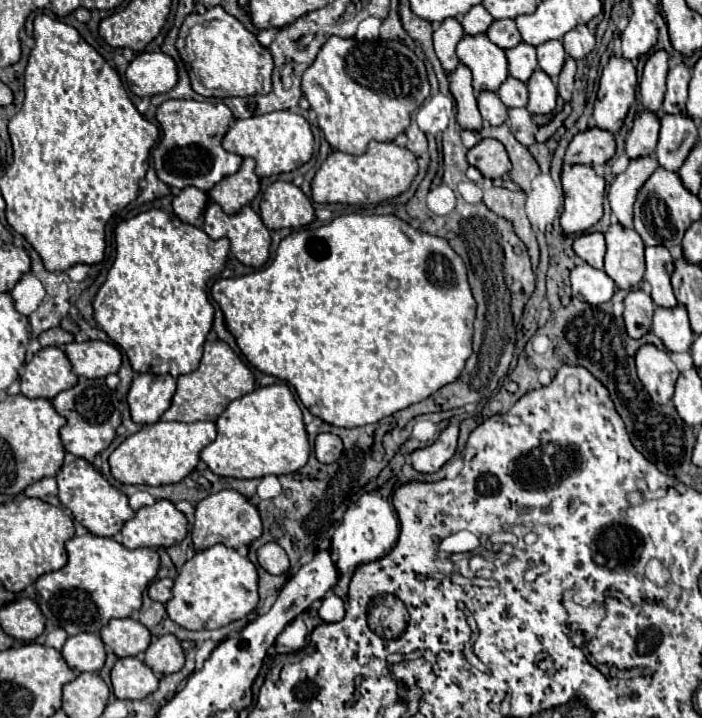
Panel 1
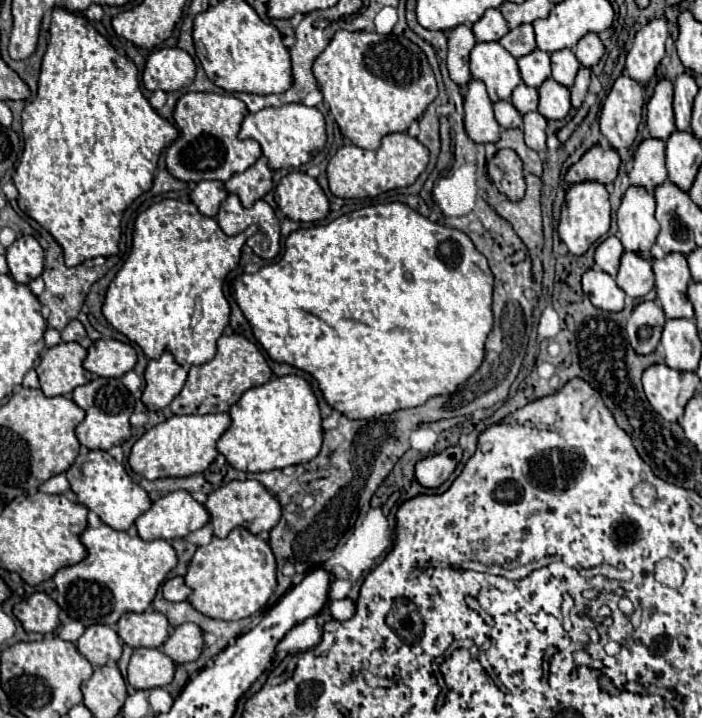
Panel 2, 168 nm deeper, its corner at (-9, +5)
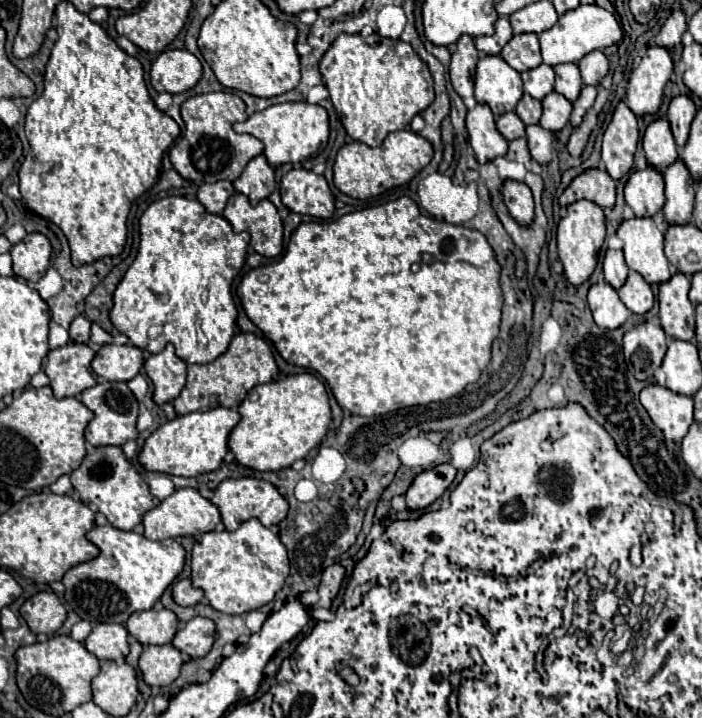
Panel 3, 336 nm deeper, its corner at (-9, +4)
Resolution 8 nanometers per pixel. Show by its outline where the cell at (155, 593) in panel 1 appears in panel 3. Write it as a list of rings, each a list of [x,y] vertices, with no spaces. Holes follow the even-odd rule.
[[[179,579],[173,583],[173,599],[177,605],[193,607],[203,599],[203,591],[191,585],[191,579]]]

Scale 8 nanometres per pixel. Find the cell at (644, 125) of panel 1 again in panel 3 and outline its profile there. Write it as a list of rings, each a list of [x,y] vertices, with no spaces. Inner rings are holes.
[[[651,165],[645,171],[631,173],[625,185],[625,203],[633,209],[635,217],[655,217],[665,203],[663,175]]]

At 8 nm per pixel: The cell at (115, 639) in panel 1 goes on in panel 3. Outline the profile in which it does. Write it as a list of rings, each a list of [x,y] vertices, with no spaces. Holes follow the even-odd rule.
[[[147,609],[133,613],[127,621],[127,631],[141,645],[165,645],[171,643],[179,629],[177,615],[169,609]]]

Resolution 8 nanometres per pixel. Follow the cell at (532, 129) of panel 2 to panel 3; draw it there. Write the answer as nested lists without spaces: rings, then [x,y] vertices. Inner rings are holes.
[[[527,125],[527,139],[533,159],[547,165],[553,159],[553,133],[545,131],[541,125]]]

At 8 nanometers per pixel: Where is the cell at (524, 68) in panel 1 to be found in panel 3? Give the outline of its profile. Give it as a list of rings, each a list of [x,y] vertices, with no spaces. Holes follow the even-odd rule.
[[[541,63],[539,67],[521,73],[523,77],[523,87],[525,93],[529,93],[535,99],[543,99],[545,95],[549,95],[553,91],[553,83],[555,83],[555,71],[553,67]]]

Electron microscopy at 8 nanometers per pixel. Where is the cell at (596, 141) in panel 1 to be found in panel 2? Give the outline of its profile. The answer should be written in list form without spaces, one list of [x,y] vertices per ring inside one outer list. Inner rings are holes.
[[[595,144],[579,158],[579,162],[575,162],[567,170],[565,182],[575,184],[575,182],[583,182],[583,180],[597,180],[603,184],[611,184],[617,176],[619,162],[621,162],[621,158],[611,146],[605,148],[601,144]]]

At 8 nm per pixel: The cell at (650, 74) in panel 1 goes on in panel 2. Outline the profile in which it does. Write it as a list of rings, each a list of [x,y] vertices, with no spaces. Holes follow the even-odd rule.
[[[661,78],[653,90],[653,96],[647,104],[647,126],[653,138],[667,140],[675,130],[673,122],[673,82]]]

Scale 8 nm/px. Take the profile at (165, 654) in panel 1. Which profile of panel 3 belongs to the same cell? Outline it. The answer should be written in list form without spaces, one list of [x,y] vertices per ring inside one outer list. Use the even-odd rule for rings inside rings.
[[[193,617],[183,629],[177,631],[177,635],[173,637],[173,645],[181,653],[187,653],[191,659],[197,659],[211,651],[215,635],[215,623],[211,619]]]

